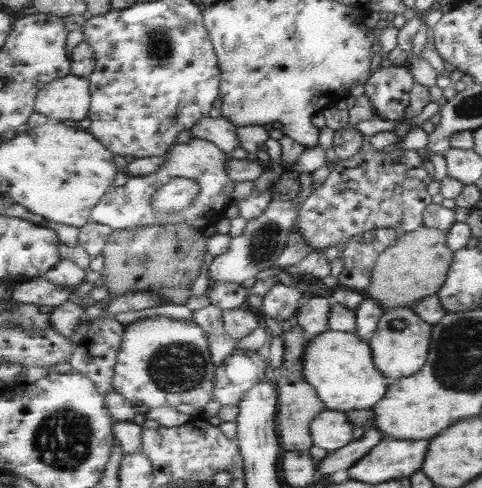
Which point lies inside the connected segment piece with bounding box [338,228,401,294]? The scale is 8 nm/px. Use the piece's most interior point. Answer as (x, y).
(360, 255)

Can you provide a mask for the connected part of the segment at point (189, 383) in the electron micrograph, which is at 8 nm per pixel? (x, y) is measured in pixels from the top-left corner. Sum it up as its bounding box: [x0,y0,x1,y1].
[114,315,215,409]

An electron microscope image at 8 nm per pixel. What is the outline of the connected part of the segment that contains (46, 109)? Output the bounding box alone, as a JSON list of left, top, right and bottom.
[35,74,91,121]

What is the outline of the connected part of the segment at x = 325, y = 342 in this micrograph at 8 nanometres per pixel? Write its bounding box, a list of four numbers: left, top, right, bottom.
[303,330,391,411]

